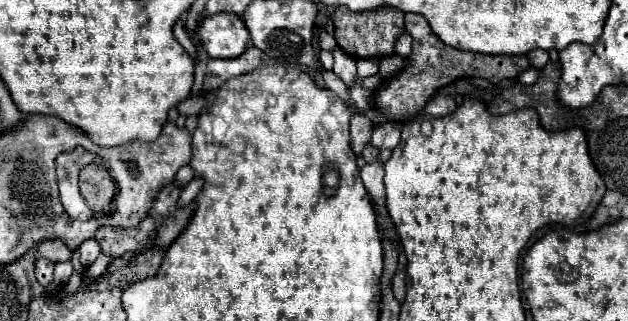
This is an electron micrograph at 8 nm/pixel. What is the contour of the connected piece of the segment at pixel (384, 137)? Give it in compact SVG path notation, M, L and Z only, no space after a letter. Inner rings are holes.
M387 122L374 127L370 143L378 149L393 150L400 140L400 128L396 124Z

